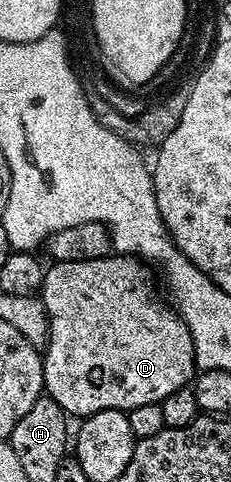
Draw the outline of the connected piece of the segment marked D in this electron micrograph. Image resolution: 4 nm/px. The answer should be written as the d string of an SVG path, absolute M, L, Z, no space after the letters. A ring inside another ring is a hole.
M117 253L105 259L54 261L45 268L40 298L48 313L50 337L42 355L42 382L45 394L67 416L85 417L101 411L128 413L136 405L162 403L168 393L176 393L195 378L192 333L169 302L154 299L149 270L141 258Z

